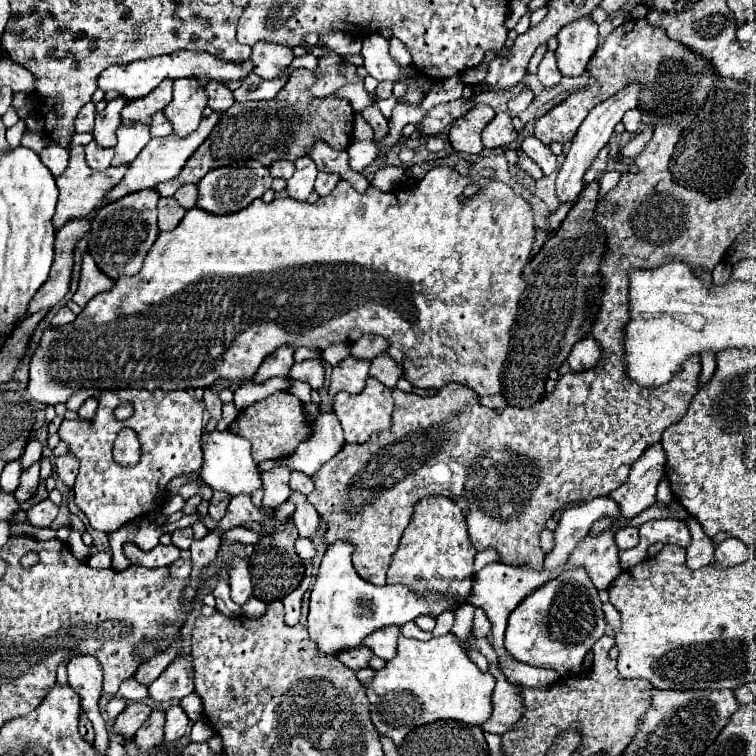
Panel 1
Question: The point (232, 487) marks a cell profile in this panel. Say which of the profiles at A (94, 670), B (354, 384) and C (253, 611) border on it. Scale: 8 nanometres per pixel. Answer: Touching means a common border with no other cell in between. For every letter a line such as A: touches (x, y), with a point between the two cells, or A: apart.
A: apart
B: apart
C: apart

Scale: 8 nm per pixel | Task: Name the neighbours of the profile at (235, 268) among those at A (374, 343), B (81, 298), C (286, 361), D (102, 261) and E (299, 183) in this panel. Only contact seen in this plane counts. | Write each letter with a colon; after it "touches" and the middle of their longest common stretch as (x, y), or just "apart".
A: touches (377, 336)
B: touches (98, 293)
C: touches (268, 356)
D: touches (142, 262)
E: touches (296, 199)

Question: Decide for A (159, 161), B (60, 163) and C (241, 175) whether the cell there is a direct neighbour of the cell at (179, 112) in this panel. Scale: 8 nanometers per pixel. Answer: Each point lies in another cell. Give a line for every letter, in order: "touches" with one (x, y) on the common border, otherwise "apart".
A: touches (190, 132)
B: apart
C: apart

